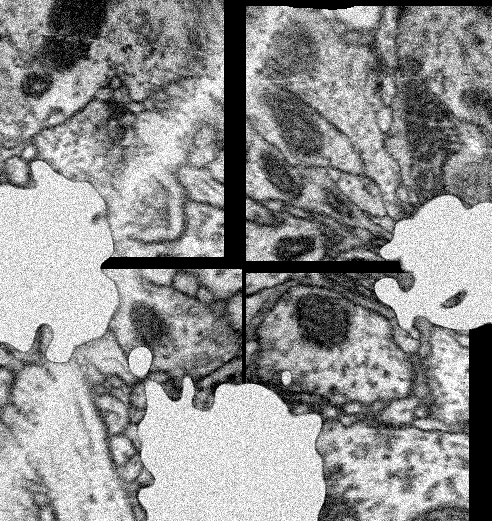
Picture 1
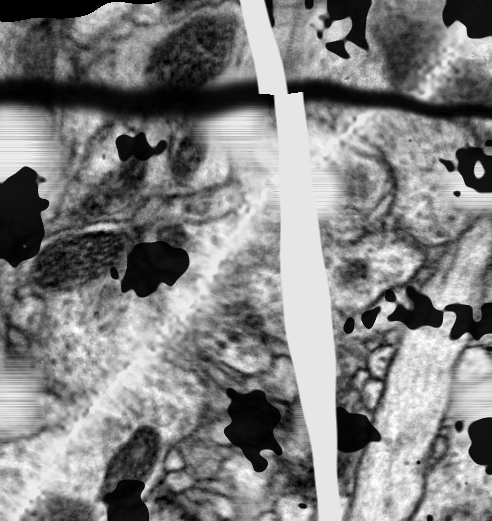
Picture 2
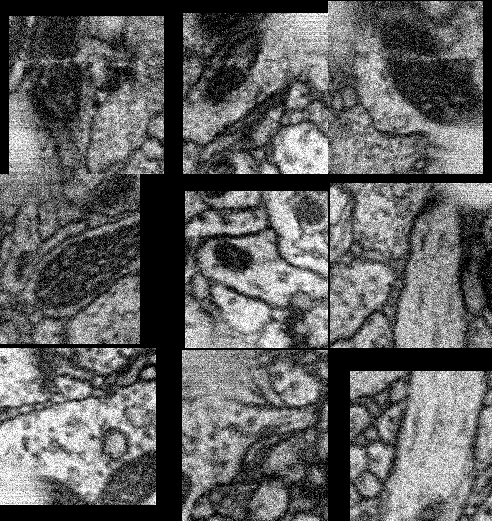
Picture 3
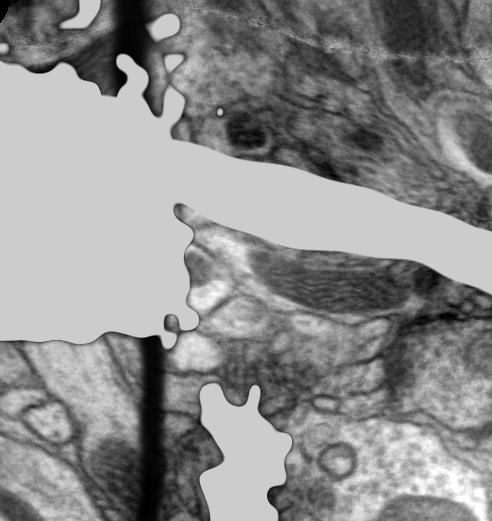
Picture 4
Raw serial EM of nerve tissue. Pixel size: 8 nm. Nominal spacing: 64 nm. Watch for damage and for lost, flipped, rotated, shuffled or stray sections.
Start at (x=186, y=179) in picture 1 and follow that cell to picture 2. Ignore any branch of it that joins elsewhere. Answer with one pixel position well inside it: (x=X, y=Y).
(x=204, y=205)

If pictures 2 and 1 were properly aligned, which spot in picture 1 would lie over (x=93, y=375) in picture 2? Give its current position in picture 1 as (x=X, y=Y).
(x=343, y=388)

